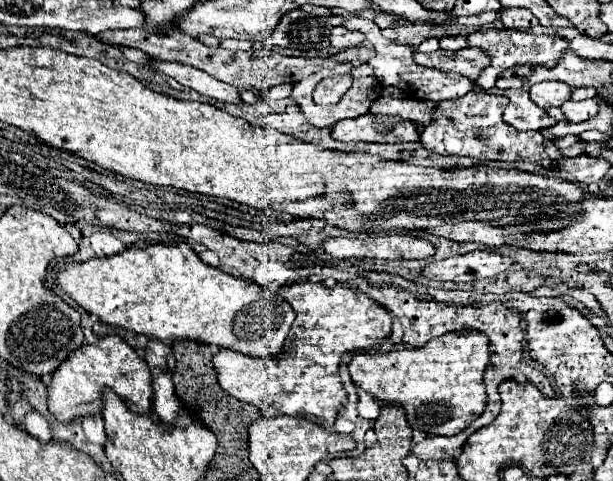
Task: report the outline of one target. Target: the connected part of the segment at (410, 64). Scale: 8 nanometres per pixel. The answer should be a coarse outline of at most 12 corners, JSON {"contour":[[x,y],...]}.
{"contour":[[344,17],[374,45],[380,85],[410,99],[456,99],[474,89],[464,75],[416,65],[412,49],[382,37],[362,17]]}

